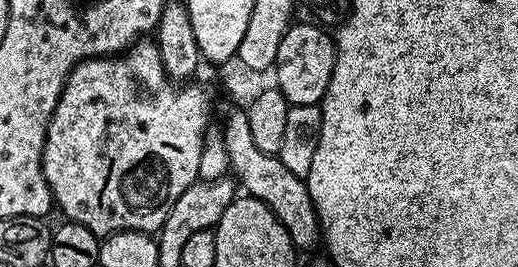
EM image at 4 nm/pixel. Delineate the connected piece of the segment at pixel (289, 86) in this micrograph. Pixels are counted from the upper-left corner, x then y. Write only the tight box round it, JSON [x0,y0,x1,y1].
[273,22,337,106]

